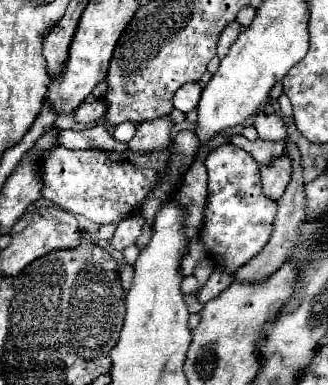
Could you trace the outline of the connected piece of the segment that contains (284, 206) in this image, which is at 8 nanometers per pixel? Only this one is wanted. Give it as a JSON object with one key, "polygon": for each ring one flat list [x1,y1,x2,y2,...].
{"polygon":[[287,138,285,142,285,156,291,158,291,166,293,166,293,174,291,174,291,182,285,190,285,194,277,200,277,216,273,222,273,232,269,242,265,244,265,248,253,256,253,260,249,260,247,264,243,264,237,274,235,280,261,280,269,274,273,274,281,264,287,262,289,252,293,250,293,244,297,242,297,236,301,232,301,224,305,222,305,184,303,184,303,166,301,166,301,152,297,148,297,144,293,140]]}

